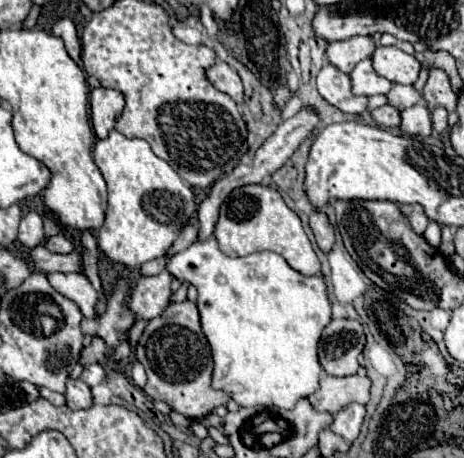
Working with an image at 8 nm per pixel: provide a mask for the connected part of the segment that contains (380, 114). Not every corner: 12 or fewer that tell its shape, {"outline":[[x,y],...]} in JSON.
{"outline":[[393,106],[371,110],[371,118],[381,128],[399,126],[401,118]]}

